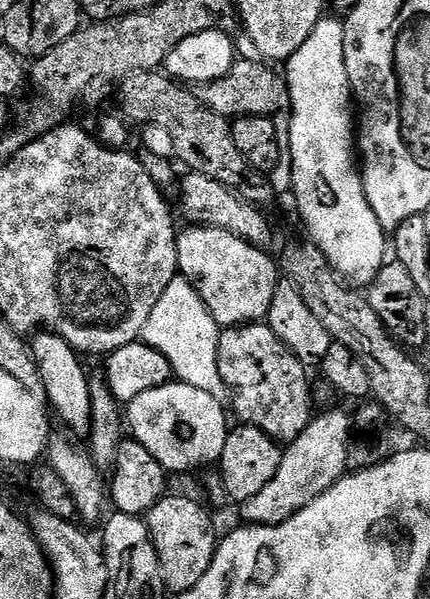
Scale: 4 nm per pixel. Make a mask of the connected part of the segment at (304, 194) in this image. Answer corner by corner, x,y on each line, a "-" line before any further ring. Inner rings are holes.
324,17
316,25
316,29
312,29
312,33
308,37
308,41
304,41
304,45
300,45
300,49
296,49
296,53
285,64
284,78
285,83
290,89
290,105
288,108
288,132
290,131
290,143
288,139
288,158
290,161
290,168
292,169
292,181
294,186
292,188
292,196
298,202
298,211
302,214
302,223
306,226
306,231
309,238
312,240
314,246
319,247
324,253
324,257
329,261
334,270
338,272
343,280
351,281
355,279
356,282
365,284
368,277
373,276
376,270
376,262
382,261
388,255
388,235
383,231
380,221
376,221
376,213
372,213
372,205
368,205
368,197
364,193
364,185
362,184
362,172
360,170
359,160
356,158
356,115
350,112
352,108
352,92
350,89
350,82
348,81
348,69
344,65
344,33
346,28
343,20
330,19

